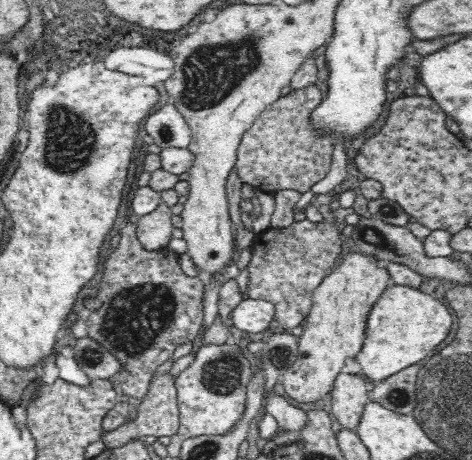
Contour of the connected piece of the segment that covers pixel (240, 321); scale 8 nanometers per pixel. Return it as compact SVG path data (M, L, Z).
M251 298L242 299L231 312L231 320L236 328L244 332L262 332L272 322L275 305L271 302Z

